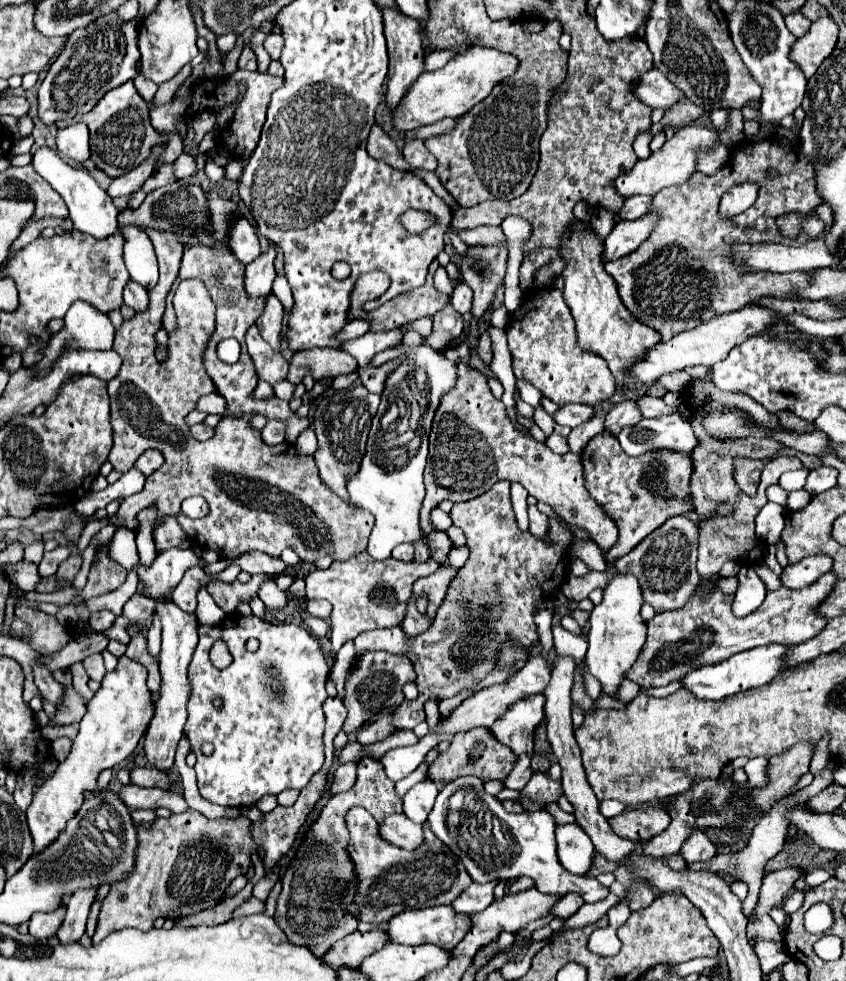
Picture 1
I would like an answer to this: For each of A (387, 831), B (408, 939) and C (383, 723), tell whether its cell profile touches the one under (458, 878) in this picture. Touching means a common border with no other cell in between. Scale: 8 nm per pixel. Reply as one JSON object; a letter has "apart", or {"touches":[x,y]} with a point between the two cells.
{"A":{"touches":[396,846]},"B":{"touches":[413,909]},"C":"apart"}

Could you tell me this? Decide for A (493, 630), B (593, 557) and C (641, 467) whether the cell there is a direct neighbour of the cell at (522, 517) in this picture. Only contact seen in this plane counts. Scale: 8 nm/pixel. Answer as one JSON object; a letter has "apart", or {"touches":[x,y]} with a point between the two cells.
{"A":{"touches":[513,511]},"B":"apart","C":"apart"}

